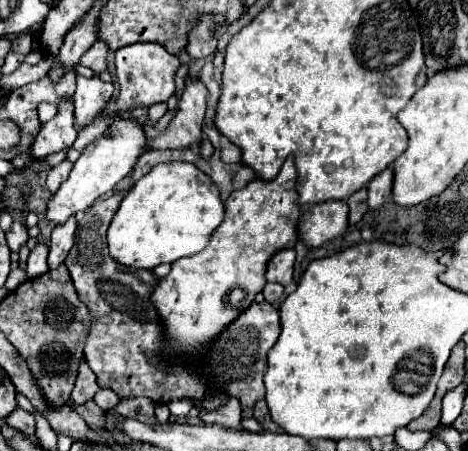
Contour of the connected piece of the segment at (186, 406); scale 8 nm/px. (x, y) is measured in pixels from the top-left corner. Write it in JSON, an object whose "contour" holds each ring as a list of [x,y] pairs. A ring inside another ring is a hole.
{"contour":[[[180,400],[180,402],[170,402],[168,408],[170,408],[170,414],[178,418],[178,416],[186,416],[194,408],[194,404],[192,400]]]}

